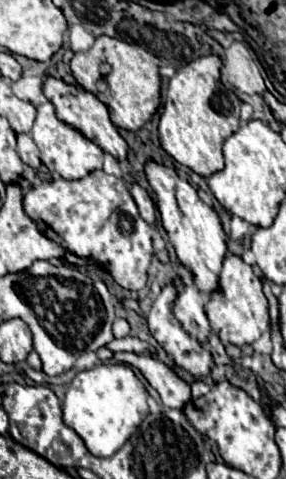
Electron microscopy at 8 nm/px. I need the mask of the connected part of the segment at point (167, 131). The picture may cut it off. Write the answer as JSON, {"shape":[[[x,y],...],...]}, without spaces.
{"shape":[[[217,55],[199,57],[181,67],[169,81],[167,99],[159,121],[161,147],[181,165],[201,177],[211,177],[223,169],[223,141],[239,129],[241,99],[221,83],[221,59]]]}

